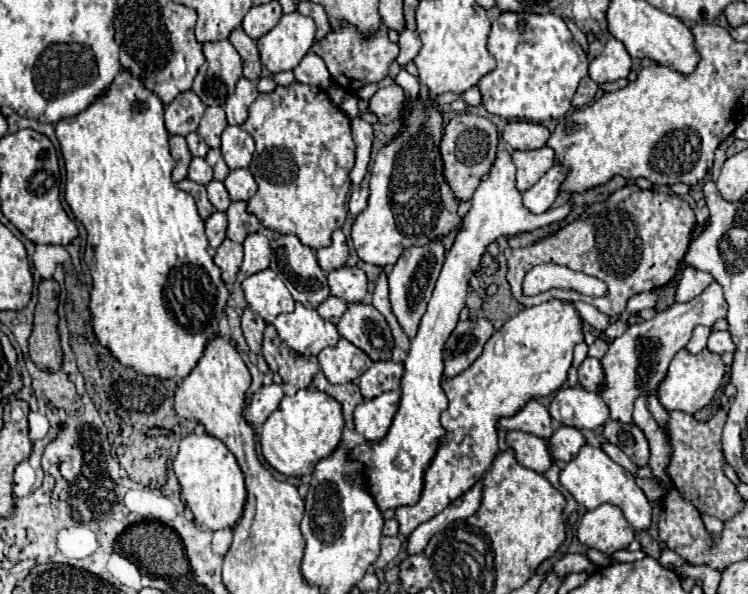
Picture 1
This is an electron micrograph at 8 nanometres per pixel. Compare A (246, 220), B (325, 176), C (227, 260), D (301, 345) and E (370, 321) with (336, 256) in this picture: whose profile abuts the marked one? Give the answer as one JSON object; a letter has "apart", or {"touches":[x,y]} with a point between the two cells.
{"A":"apart","B":{"touches":[330,239]},"C":"apart","D":"apart","E":"apart"}

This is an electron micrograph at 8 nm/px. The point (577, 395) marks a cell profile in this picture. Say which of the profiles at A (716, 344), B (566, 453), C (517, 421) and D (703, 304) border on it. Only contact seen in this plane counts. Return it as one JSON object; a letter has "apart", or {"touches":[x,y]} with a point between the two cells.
{"A":"apart","B":{"touches":[569,426]},"C":{"touches":[550,415]},"D":{"touches":[605,404]}}

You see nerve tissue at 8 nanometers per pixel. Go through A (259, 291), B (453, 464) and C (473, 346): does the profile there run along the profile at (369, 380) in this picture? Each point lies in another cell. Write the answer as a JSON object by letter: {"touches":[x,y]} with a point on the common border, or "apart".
{"A":"apart","B":"apart","C":"apart"}

